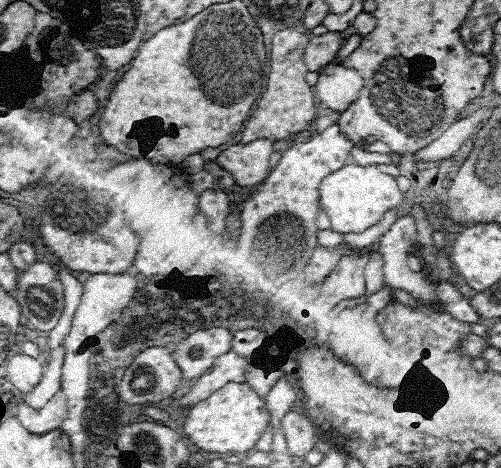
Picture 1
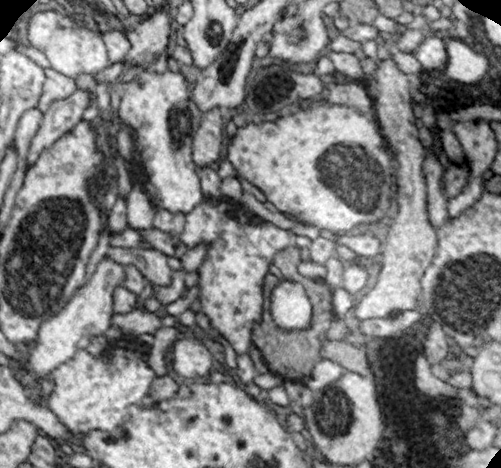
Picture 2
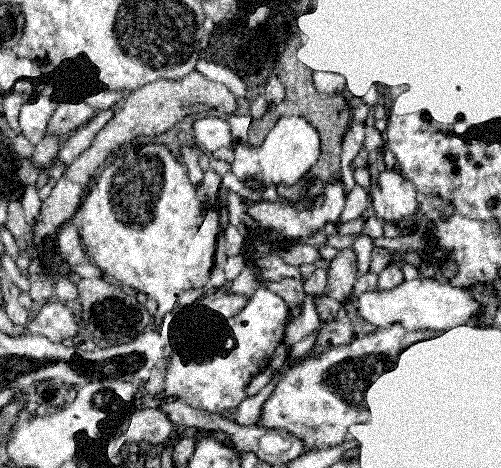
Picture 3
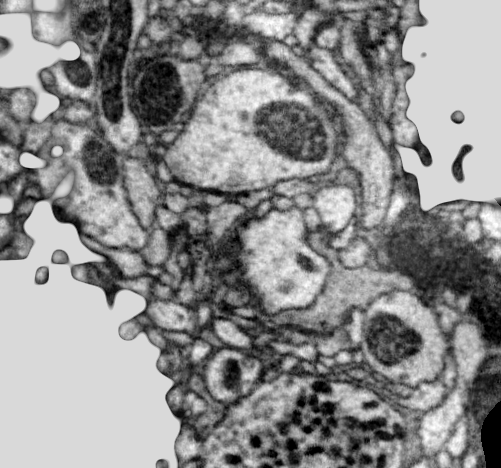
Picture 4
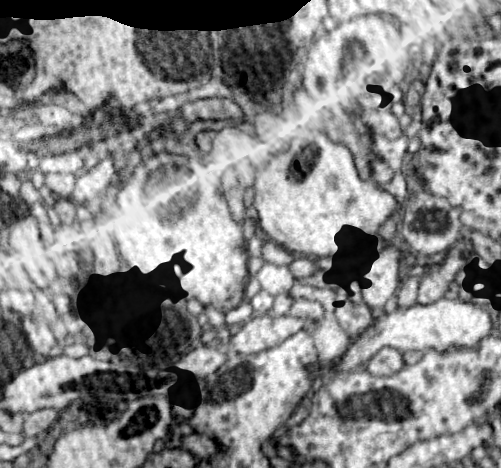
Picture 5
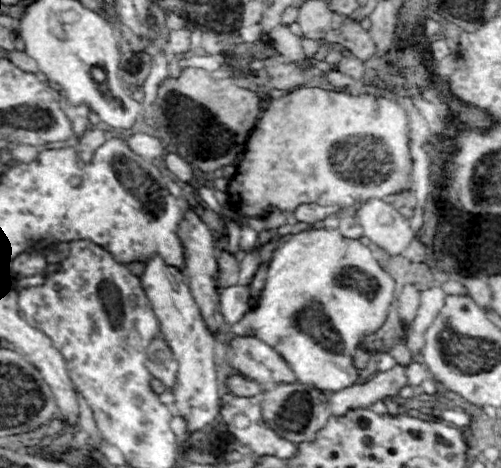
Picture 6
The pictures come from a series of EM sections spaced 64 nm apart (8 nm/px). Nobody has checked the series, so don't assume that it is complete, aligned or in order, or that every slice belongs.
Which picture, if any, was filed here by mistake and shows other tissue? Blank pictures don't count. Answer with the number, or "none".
1

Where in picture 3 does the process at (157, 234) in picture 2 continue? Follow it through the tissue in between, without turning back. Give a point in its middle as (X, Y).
(317, 284)

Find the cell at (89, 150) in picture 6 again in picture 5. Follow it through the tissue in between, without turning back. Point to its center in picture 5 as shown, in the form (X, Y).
(203, 448)

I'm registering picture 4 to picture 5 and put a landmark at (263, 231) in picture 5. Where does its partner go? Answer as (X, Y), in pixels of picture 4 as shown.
(246, 211)

